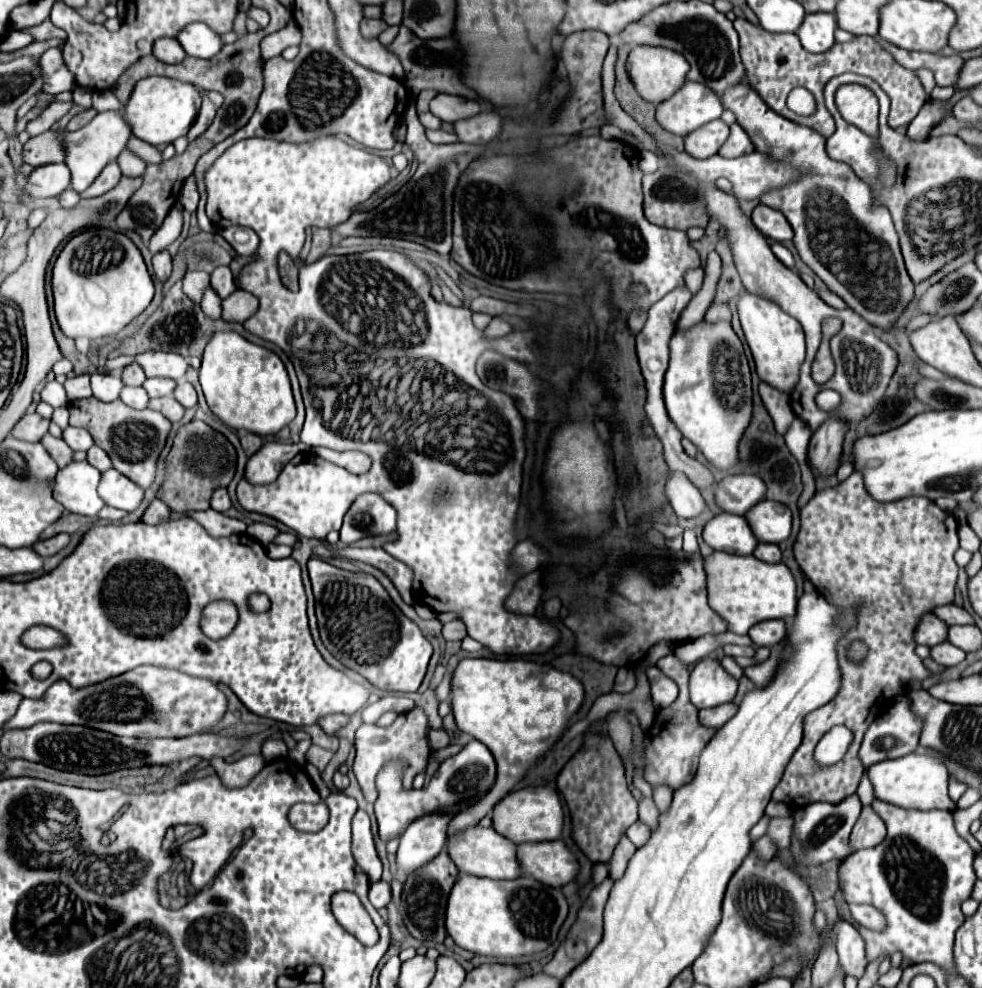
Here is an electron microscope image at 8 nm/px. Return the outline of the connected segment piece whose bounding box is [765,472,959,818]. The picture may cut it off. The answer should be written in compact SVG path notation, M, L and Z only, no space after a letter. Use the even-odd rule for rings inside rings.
M857 472L839 486L817 492L801 510L801 530L793 544L793 556L829 604L857 608L857 624L837 642L841 688L829 704L805 716L801 748L795 750L785 766L781 782L773 790L773 800L767 804L767 816L791 816L785 804L807 806L819 800L837 804L845 796L855 794L865 772L857 752L869 728L871 708L875 718L879 708L889 708L893 698L905 692L905 682L929 676L929 670L915 654L913 634L919 616L953 602L957 582L953 554L957 548L959 538L953 514L943 512L933 500L917 496L897 502L877 502L865 492L863 476ZM853 640L863 640L869 648L867 658L857 666L846 655ZM837 724L853 732L853 744L841 762L819 766L813 750L821 736Z

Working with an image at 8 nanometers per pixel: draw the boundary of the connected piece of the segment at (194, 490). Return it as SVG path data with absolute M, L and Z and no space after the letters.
M191 420L181 426L173 438L173 448L165 460L165 478L157 490L157 498L163 500L175 514L183 514L187 510L207 510L213 490L229 486L233 480L235 462L235 448L221 432L201 420Z

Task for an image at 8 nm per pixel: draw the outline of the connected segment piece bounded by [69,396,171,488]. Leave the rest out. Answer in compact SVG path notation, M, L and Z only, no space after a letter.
M93 396L69 404L69 412L71 412L69 424L85 428L93 436L95 444L107 452L115 470L119 470L123 476L127 476L131 482L135 482L141 488L151 486L155 476L155 462L171 430L171 422L163 414L149 408L133 410L121 400L101 402Z

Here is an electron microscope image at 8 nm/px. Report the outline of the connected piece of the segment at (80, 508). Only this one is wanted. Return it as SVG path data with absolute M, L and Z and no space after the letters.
M69 462L53 478L53 496L65 506L65 510L83 516L97 516L105 502L97 496L97 484L101 472L89 462Z

